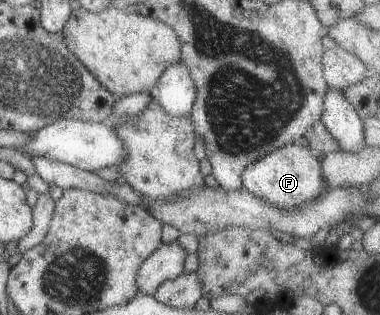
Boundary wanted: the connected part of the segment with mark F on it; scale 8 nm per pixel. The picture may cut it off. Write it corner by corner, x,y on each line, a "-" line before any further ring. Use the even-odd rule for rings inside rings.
299,142
277,147
256,161
250,162
242,170
240,179
242,188
248,193
285,210
312,201
328,190
324,186
317,154
309,151
309,148
303,147

